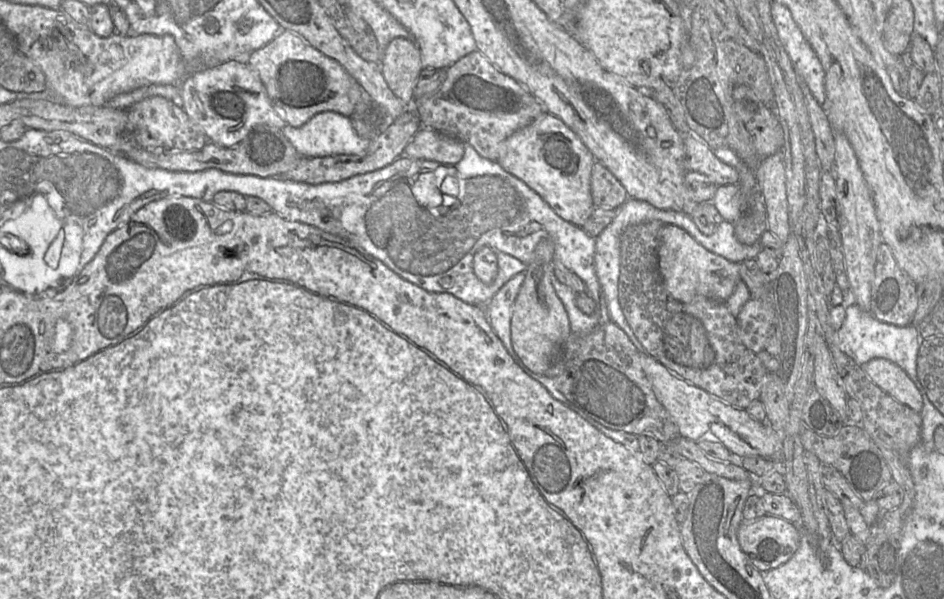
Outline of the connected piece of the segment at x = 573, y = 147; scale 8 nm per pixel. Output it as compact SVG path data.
M547 112L544 113L531 124L514 132L508 138L502 141L498 146L498 158L494 161L502 166L502 168L505 169L507 172L526 183L553 209L553 211L558 216L569 223L572 223L578 227L582 227L595 209L591 196L591 173L596 161L588 148L583 144L581 139L562 120L552 114L549 114Z

